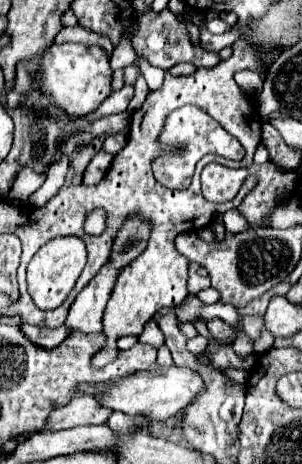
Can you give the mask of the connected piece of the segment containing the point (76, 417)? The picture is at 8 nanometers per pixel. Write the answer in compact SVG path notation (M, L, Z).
M77 396L77 400L71 400L67 406L59 406L55 408L47 422L45 428L47 432L57 432L57 430L67 430L67 428L77 428L77 426L95 426L95 424L105 424L107 418L111 416L111 412L105 412L105 408L97 408L97 404L93 404L93 400L79 400L81 396Z

